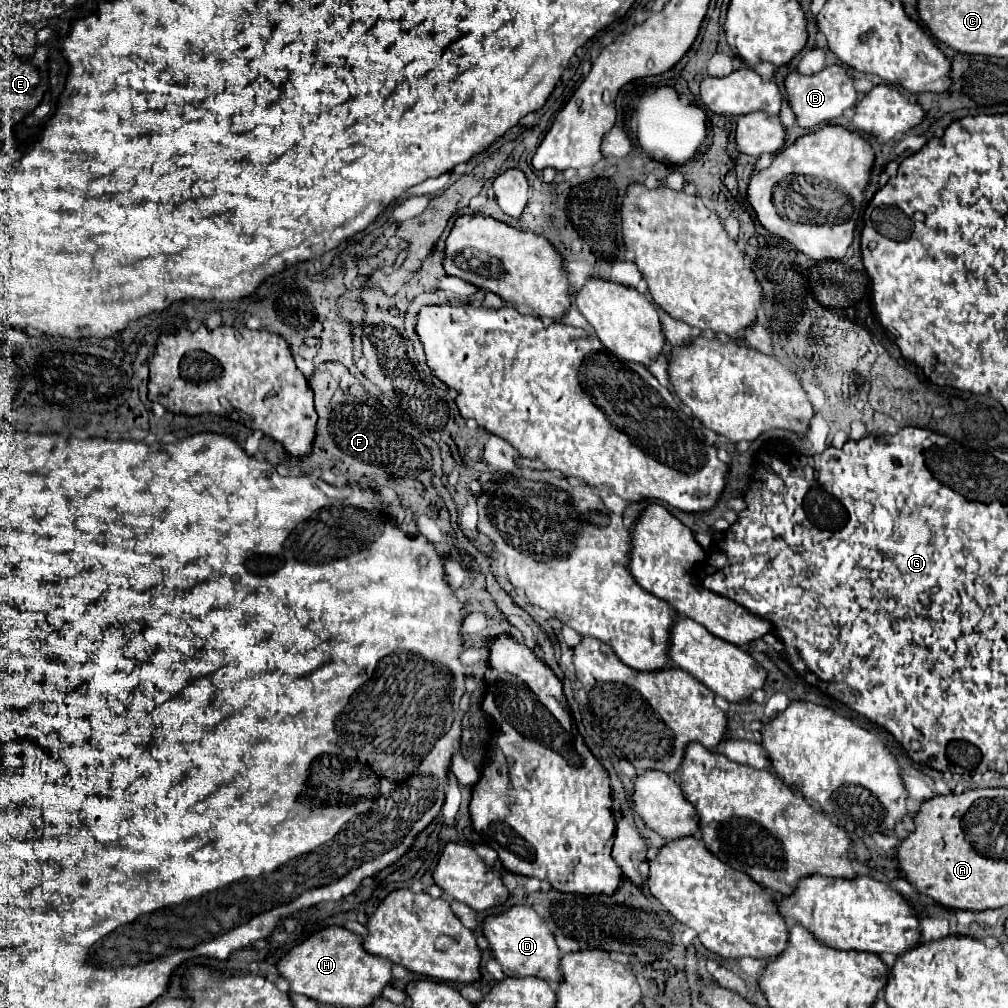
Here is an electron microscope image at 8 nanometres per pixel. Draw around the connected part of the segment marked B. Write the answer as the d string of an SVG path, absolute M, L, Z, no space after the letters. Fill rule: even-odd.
M828 66L818 74L804 76L800 72L790 72L786 78L786 92L790 106L796 114L796 122L802 128L814 128L818 124L828 124L844 114L844 110L854 108L858 102L858 90L854 88L854 78L842 66Z

